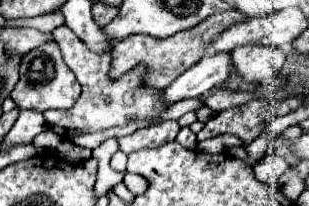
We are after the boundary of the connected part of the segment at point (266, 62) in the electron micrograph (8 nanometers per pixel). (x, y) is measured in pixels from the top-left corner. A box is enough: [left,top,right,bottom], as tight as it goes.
[231,46,285,84]

